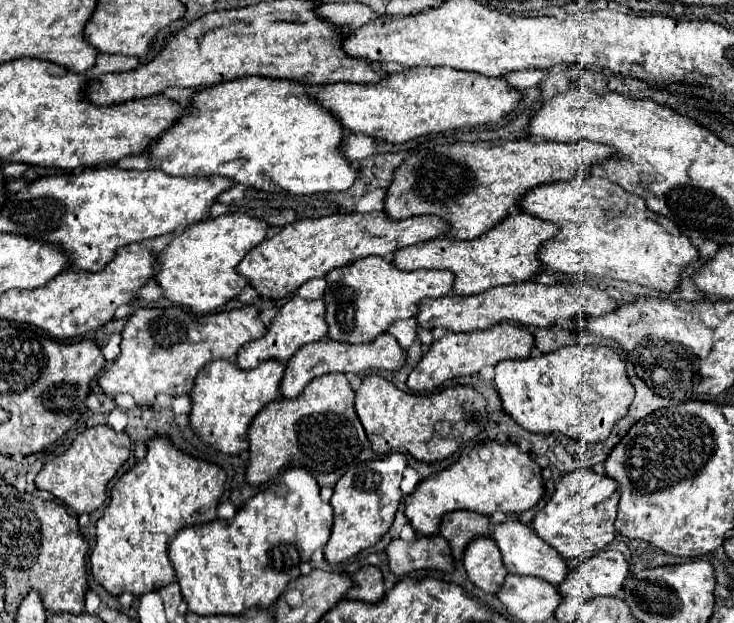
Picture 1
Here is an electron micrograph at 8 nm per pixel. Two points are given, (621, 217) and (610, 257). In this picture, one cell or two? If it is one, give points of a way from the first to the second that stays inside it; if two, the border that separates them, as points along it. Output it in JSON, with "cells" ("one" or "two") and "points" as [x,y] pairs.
{"cells":"one","points":[[624,241]]}

